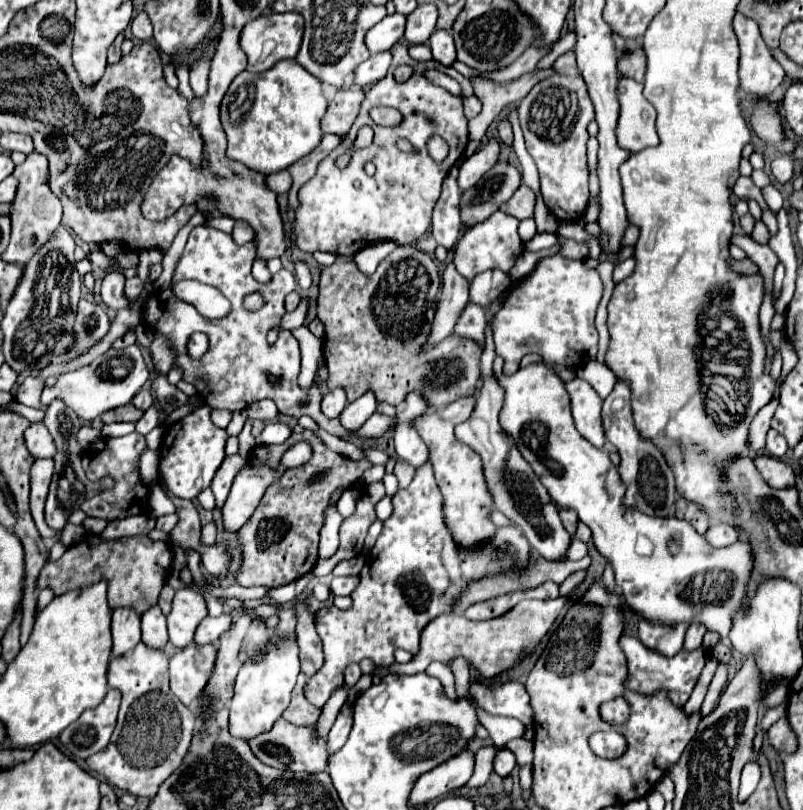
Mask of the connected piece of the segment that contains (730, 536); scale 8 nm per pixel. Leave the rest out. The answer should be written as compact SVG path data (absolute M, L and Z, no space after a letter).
M717 524L717 526L711 526L707 530L705 538L707 538L707 542L711 546L721 548L721 546L729 546L729 544L737 542L739 540L739 530L735 526L731 526L731 524Z

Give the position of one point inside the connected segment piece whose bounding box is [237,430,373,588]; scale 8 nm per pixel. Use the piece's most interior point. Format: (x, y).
(273, 555)

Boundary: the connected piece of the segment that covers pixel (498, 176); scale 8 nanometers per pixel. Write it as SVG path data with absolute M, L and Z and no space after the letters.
M499 160L485 178L461 196L461 218L463 224L473 226L477 222L487 220L493 212L499 210L503 202L511 198L511 194L521 186L521 172L505 162Z

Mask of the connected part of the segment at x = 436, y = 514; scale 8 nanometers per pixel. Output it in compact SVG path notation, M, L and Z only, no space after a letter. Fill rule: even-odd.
M425 464L415 472L409 488L393 496L393 514L383 522L383 532L363 566L361 582L353 592L353 606L345 612L334 610L334 605L317 610L315 628L323 640L325 666L309 680L307 700L323 708L331 694L345 686L343 672L353 662L371 658L377 666L389 666L397 648L417 654L421 630L433 618L449 614L469 584L505 574L507 564L513 570L525 570L527 548L531 548L527 538L515 526L497 528L493 538L475 548L457 546L445 524L443 498L431 464Z

